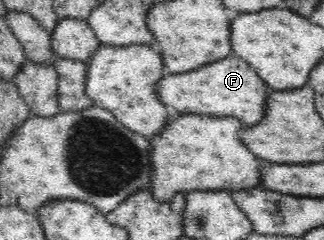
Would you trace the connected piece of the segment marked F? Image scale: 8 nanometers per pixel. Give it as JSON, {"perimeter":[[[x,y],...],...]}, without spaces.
{"perimeter":[[[235,56],[209,62],[183,73],[169,73],[158,79],[159,101],[174,114],[204,114],[236,118],[246,125],[257,123],[265,113],[266,97],[272,92],[256,71]]]}

